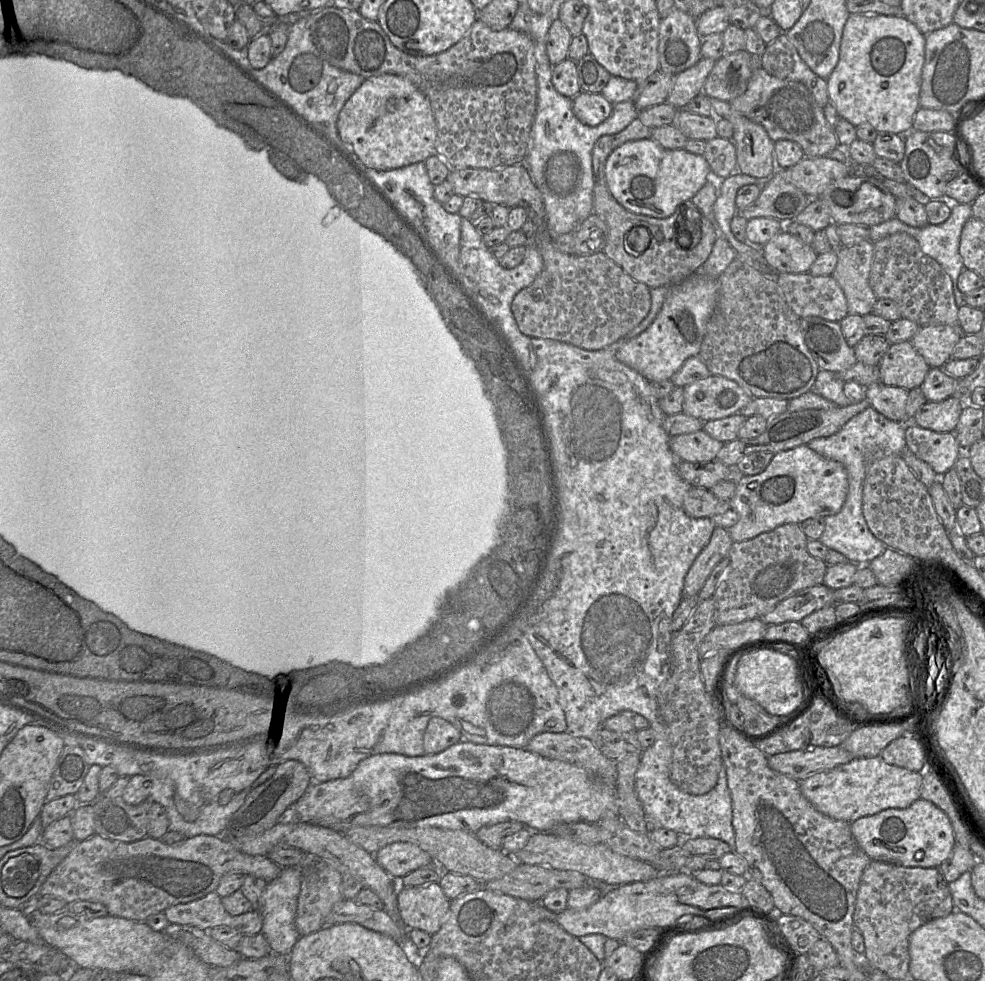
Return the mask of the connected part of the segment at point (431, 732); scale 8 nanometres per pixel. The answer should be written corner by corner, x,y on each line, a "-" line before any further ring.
440,717
429,721
423,736
424,755
438,754
461,741
461,734
450,722

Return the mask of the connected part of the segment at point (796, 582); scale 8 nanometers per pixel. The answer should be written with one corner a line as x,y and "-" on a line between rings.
783,524
753,539
734,542
728,552
730,565
712,597
717,625
760,618
793,593
823,584
828,566
807,551
807,542
799,524

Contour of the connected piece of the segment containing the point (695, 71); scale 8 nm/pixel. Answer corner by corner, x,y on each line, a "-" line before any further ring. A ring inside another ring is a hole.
701,58
692,67
676,74
673,88
666,102
678,109
686,108
691,100
703,93
704,83
715,63
716,60

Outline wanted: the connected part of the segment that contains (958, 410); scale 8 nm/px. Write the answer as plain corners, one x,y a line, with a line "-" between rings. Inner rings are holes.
951,396
942,401
927,401
914,415
914,423
936,432
955,432
966,400

